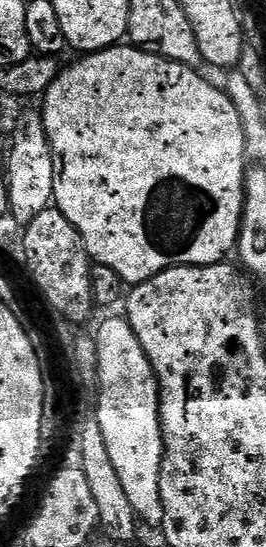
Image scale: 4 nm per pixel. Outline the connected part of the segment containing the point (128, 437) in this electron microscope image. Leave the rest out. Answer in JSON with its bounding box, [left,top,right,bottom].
[95,317,165,529]

